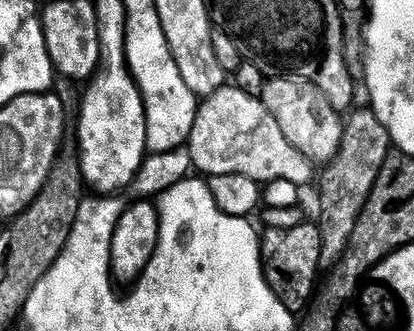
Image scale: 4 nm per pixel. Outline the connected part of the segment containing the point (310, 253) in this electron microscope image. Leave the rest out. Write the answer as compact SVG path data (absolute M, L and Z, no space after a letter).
M303 223L289 229L263 230L260 239L260 264L264 280L275 291L276 296L293 311L303 310L309 304L318 283L316 272L322 268L321 255L322 235L319 224Z

